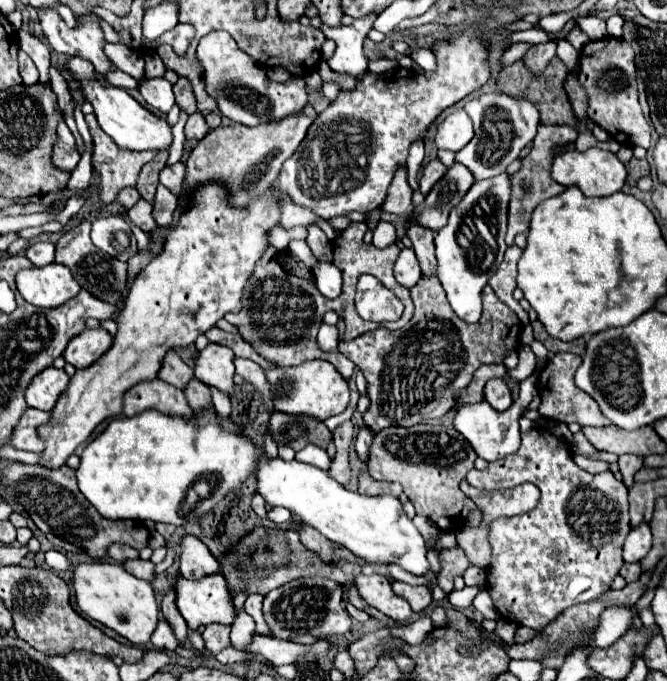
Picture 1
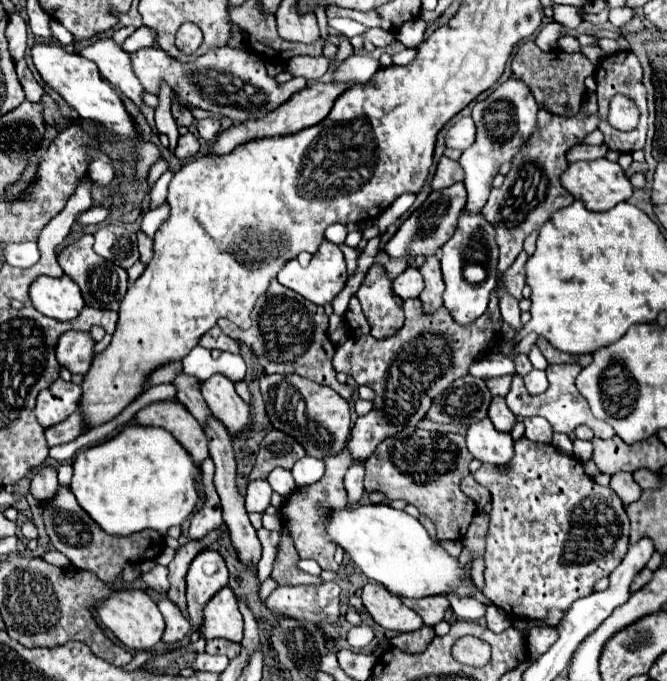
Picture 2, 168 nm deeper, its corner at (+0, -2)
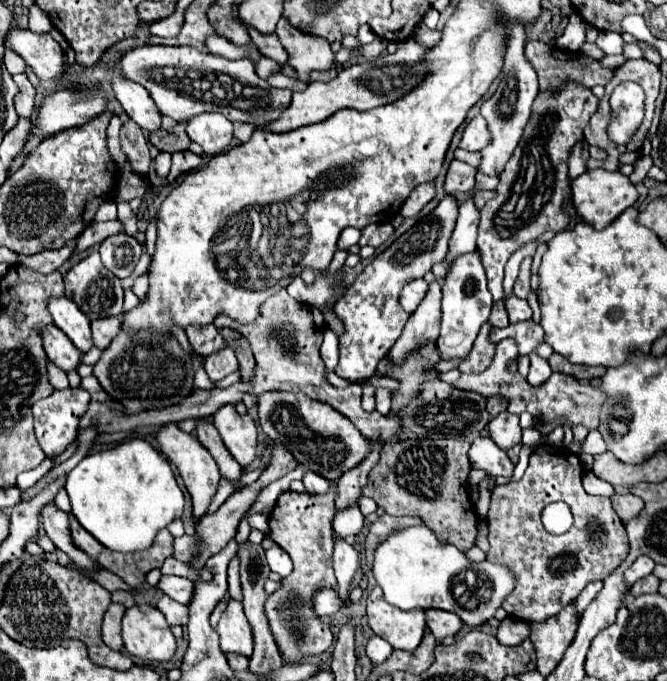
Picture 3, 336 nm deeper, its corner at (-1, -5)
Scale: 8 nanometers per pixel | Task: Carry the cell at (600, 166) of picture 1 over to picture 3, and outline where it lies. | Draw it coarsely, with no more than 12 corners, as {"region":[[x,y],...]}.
{"region":[[585,171],[571,185],[583,223],[601,231],[639,193],[629,177]]}

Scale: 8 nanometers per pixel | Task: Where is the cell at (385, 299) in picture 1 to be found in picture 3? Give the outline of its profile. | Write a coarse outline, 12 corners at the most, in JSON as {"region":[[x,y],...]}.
{"region":[[457,201],[379,253],[333,311],[341,379],[369,379],[409,315],[405,283],[447,255]]}

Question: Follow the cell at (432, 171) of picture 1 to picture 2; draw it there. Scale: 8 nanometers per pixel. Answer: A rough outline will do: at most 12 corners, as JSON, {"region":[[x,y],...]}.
{"region":[[442,156],[430,186],[442,190],[464,178],[460,164]]}

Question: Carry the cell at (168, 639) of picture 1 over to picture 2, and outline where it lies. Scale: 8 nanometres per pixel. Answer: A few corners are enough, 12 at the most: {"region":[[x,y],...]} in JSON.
{"region":[[170,600],[158,602],[166,646],[182,642],[190,622]]}

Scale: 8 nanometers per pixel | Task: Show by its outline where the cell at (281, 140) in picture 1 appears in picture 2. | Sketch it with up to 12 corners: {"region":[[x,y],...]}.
{"region":[[312,84],[260,120],[222,130],[206,156],[322,122],[346,88]]}

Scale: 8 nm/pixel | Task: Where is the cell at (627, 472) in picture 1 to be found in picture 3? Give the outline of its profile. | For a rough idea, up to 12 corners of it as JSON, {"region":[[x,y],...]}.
{"region":[[613,495],[615,513],[623,523],[637,517],[641,499],[631,495]]}

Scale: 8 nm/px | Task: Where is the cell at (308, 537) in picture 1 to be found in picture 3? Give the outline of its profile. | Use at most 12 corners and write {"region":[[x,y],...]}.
{"region":[[335,489],[287,491],[269,517],[293,573],[265,601],[285,663],[333,635],[313,595],[337,585]]}

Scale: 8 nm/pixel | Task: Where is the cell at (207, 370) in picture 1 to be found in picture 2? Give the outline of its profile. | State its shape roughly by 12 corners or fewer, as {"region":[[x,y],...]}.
{"region":[[214,374],[200,384],[212,412],[230,434],[250,420],[234,382]]}

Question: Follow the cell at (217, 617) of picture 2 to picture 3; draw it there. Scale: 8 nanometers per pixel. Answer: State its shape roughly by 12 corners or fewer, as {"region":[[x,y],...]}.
{"region":[[229,601],[215,629],[223,653],[251,657],[253,631],[239,601]]}

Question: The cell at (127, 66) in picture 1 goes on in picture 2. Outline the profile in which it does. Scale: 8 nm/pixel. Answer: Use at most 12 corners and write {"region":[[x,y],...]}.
{"region":[[156,46],[132,52],[136,78],[182,106],[232,122],[264,118],[306,88],[278,84],[244,48],[186,64]]}

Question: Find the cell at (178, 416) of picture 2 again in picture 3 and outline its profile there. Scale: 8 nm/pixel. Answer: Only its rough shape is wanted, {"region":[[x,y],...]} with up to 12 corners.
{"region":[[175,423],[157,441],[193,501],[195,523],[219,487],[215,459]]}

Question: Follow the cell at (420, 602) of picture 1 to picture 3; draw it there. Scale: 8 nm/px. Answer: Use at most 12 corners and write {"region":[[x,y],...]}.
{"region":[[429,609],[427,627],[439,641],[463,627],[457,615]]}

